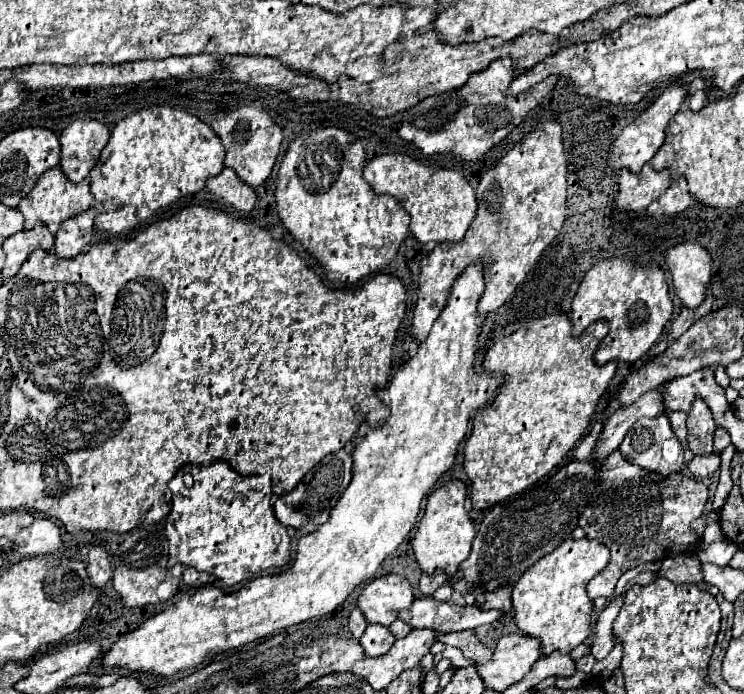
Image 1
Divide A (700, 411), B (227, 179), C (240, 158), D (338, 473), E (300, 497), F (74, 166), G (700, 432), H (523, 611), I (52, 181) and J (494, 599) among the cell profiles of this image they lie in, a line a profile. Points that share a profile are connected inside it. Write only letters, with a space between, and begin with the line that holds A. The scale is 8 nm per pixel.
A G
B
C
D E
F
H
I
J

